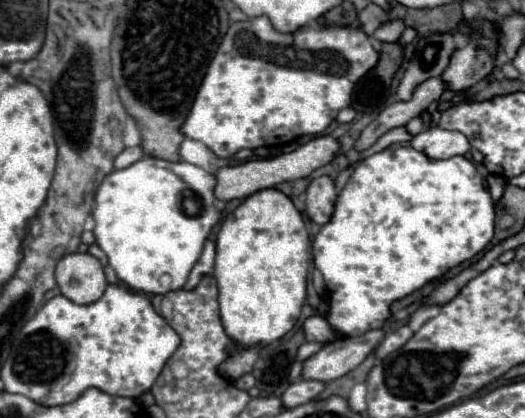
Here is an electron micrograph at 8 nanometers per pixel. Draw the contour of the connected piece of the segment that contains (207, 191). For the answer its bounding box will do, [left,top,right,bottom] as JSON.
[95,158,225,294]

